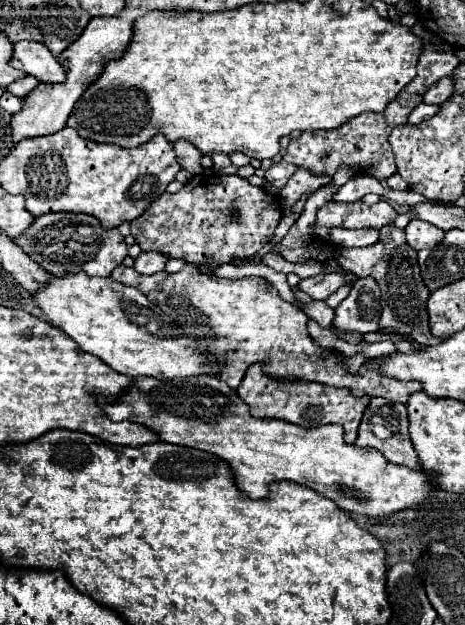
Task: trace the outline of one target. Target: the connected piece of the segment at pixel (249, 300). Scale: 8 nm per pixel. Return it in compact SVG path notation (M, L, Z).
M186 264L180 272L156 272L150 276L138 274L134 268L118 266L110 278L116 282L124 282L128 286L136 286L142 294L146 294L152 302L156 302L172 320L186 328L186 334L196 338L200 346L218 354L224 360L224 370L220 380L224 380L230 388L238 388L248 366L262 364L264 374L268 376L294 376L304 380L314 380L322 384L330 384L336 388L348 388L354 396L382 396L392 402L406 404L414 392L422 390L420 382L398 382L394 378L384 378L376 374L370 366L362 366L358 376L352 376L344 370L344 356L334 350L324 350L312 342L306 330L306 314L294 304L282 300L272 284L264 278L242 278L242 280L224 280L202 274L196 266Z

